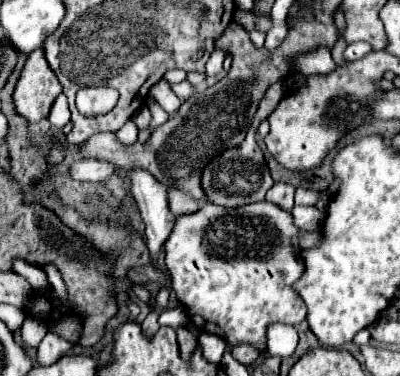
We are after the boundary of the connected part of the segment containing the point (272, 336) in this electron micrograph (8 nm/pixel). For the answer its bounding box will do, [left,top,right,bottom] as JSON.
[266,323,298,357]

